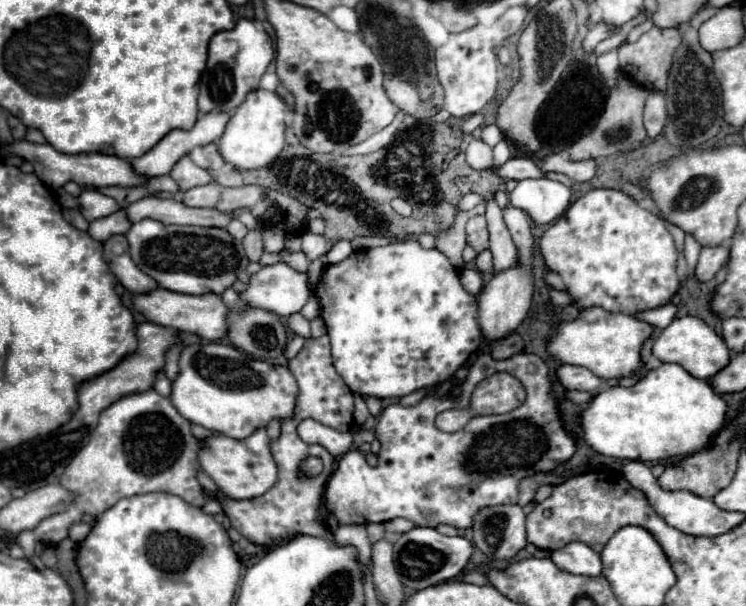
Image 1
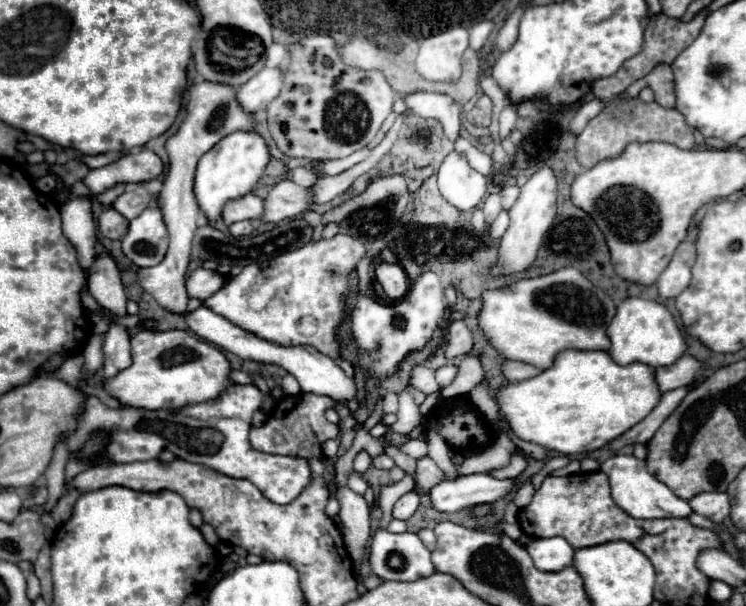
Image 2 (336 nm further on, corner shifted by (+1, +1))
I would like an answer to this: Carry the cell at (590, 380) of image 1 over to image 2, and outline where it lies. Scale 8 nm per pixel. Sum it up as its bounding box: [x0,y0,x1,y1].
[503,360,543,380]

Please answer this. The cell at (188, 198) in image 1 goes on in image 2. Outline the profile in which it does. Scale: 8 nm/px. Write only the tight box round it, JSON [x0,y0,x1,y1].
[223,192,263,224]

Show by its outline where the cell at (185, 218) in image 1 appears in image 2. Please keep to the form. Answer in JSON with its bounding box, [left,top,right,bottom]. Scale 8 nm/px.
[259,180,309,222]

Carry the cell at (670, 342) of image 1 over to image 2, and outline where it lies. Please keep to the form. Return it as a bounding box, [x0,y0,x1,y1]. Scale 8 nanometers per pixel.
[609,298,687,368]

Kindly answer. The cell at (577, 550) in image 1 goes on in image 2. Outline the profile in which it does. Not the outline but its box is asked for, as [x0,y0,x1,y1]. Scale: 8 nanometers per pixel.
[527,536,575,572]

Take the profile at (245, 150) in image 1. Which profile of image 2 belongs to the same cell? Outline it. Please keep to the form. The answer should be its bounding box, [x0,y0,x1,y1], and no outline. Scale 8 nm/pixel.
[195,130,271,220]

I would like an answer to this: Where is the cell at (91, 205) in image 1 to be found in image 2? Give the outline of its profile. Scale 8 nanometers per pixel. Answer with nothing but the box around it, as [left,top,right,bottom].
[99,208,129,240]

